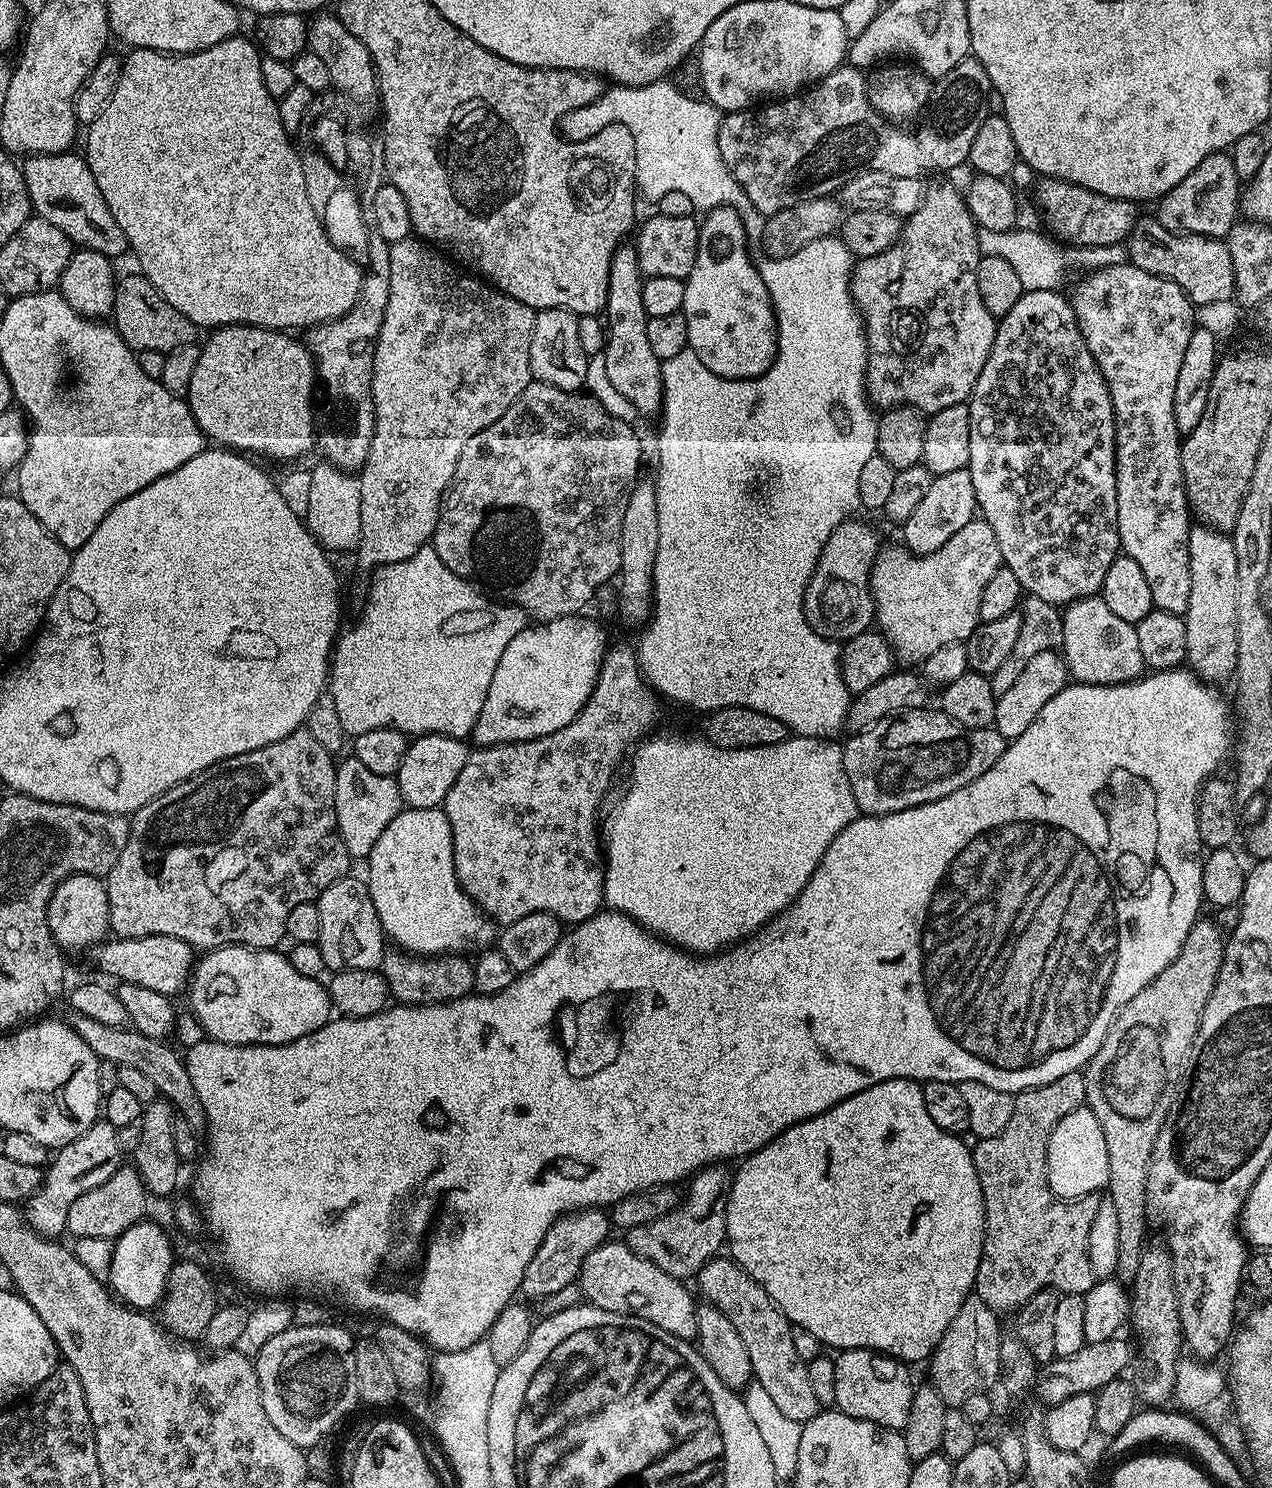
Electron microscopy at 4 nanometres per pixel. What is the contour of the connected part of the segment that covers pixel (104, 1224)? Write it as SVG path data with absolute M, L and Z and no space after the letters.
M122 1166L102 1186L94 1186L86 1190L78 1198L74 1198L74 1206L70 1206L68 1215L69 1233L81 1236L84 1240L104 1240L100 1242L112 1242L130 1226L134 1226L139 1220L145 1219L150 1201L150 1193L142 1182L142 1178L136 1172L135 1167Z

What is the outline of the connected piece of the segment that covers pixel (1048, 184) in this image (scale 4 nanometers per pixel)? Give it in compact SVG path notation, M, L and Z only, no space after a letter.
M1041 179L1035 185L1035 192L1036 204L1040 207L1045 222L1052 227L1051 235L1057 241L1067 242L1069 245L1110 247L1124 244L1132 235L1132 227L1138 219L1137 205L1133 201L1109 198L1094 190L1086 190L1086 186L1078 186L1065 180Z

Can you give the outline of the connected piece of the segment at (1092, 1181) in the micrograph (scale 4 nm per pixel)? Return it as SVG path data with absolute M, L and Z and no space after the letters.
M1087 1106L1075 1108L1055 1124L1047 1143L1047 1184L1062 1200L1095 1195L1105 1189L1109 1178L1109 1155L1101 1123Z

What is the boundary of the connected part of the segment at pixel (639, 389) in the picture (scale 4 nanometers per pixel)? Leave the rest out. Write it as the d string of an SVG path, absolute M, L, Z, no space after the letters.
M625 242L616 249L610 262L610 282L606 294L606 306L602 315L608 320L603 356L606 373L615 387L634 406L641 417L655 417L664 402L664 387L660 377L661 361L650 350L646 339L648 314L642 304L642 288L645 277L638 266L635 247Z

